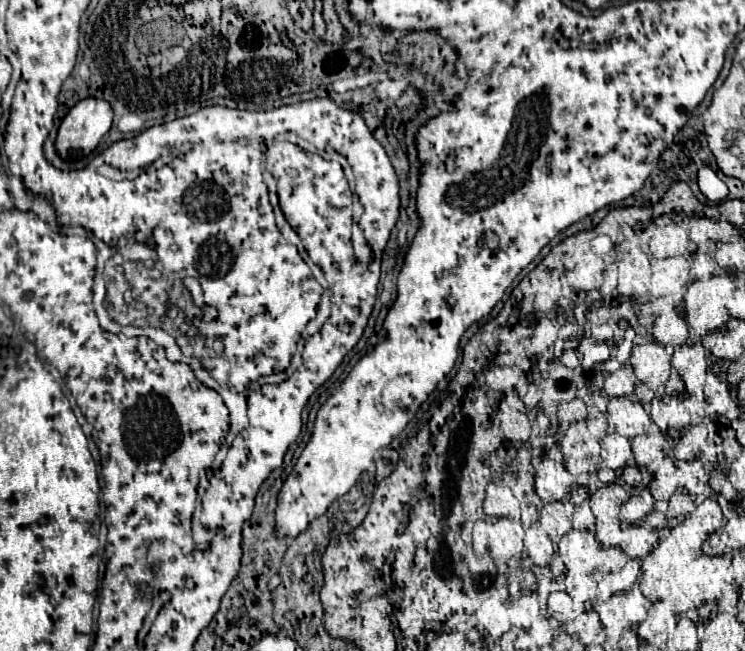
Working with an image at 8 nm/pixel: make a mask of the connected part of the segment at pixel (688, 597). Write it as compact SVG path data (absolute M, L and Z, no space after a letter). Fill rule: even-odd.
M710 497L698 504L688 518L673 527L666 537L659 540L657 547L642 562L641 568L644 573L640 578L640 589L643 595L653 603L659 600L665 602L673 614L674 612L683 614L705 602L719 600L727 588L725 574L729 570L729 564L721 556L707 556L702 553L704 539L710 535L709 499L717 501ZM658 582L661 598L659 598L659 591L648 590L648 587Z

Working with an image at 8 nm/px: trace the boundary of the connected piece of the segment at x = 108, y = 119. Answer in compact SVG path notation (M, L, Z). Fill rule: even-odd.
M85 98L77 102L59 126L55 148L65 160L79 160L89 156L99 140L113 124L113 110L103 98Z

